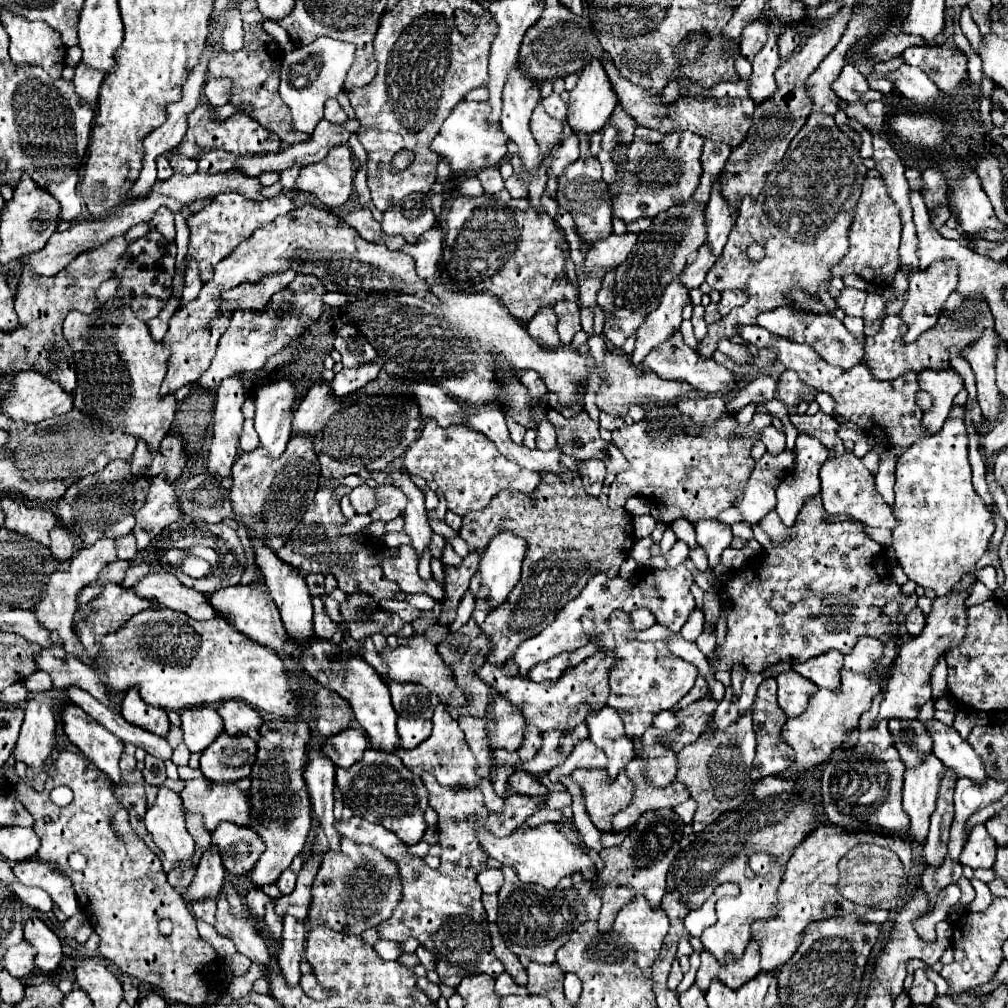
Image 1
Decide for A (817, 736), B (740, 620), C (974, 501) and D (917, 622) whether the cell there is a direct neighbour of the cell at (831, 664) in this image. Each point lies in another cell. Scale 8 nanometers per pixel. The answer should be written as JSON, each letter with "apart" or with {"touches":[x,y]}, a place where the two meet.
{"A":{"touches":[839,684]},"B":{"touches":[820,654]},"C":"apart","D":"apart"}

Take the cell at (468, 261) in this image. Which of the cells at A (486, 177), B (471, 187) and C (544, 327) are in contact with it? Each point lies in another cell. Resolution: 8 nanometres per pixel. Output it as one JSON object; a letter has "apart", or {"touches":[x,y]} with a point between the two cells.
{"A":{"touches":[492,193]},"B":{"touches":[470,196]},"C":{"touches":[537,310]}}

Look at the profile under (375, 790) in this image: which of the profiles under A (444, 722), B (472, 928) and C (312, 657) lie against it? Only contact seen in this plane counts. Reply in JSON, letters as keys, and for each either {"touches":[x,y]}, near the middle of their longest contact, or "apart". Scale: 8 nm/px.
{"A":{"touches":[406,766]},"B":{"touches":[383,827]},"C":{"touches":[383,750]}}

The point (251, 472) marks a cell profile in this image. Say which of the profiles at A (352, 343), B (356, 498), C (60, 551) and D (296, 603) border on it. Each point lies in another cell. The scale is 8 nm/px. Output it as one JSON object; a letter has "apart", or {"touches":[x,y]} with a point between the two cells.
{"A":"apart","B":"apart","C":"apart","D":{"touches":[263,541]}}

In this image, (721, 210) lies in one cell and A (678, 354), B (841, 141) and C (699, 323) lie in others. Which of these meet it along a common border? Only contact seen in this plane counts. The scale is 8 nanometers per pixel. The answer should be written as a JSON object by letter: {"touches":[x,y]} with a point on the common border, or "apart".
{"A":"apart","B":{"touches":[728,235]},"C":"apart"}

